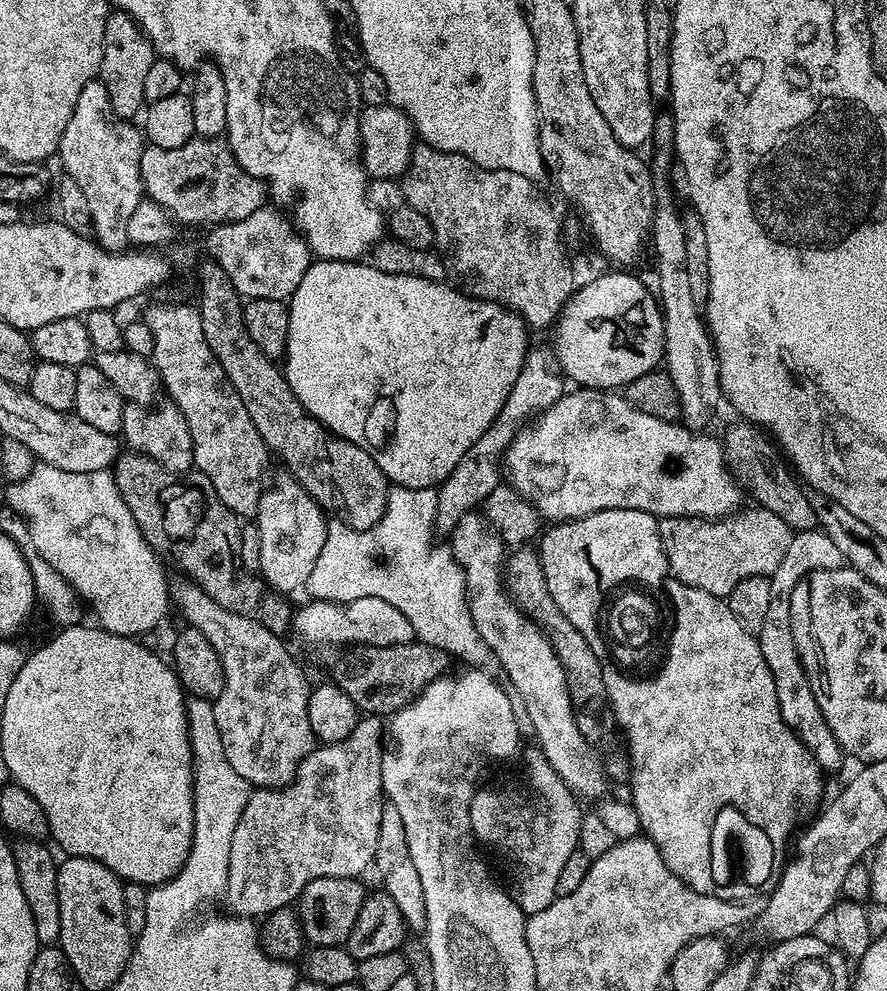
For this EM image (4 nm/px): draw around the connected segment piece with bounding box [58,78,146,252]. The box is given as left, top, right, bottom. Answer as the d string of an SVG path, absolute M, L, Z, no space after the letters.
M97 78L82 86L74 114L70 114L70 122L66 122L66 130L62 130L60 139L58 161L66 175L78 182L82 194L86 194L94 239L109 252L129 247L130 214L134 214L135 208L146 196L140 173L140 159L146 140L141 129L134 125L113 114L106 86Z

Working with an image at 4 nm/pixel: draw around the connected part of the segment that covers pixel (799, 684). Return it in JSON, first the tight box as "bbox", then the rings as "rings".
{"bbox":[758,531,845,770],"rings":[[[824,531],[795,533],[790,546],[786,546],[786,555],[782,557],[778,570],[774,570],[771,574],[770,611],[766,614],[766,618],[762,622],[762,630],[758,634],[762,658],[766,658],[766,666],[770,666],[770,674],[774,674],[774,690],[778,693],[778,706],[782,718],[786,722],[786,726],[790,726],[792,731],[799,736],[801,742],[807,746],[812,757],[815,758],[816,763],[824,770],[834,767],[839,762],[840,756],[842,757],[842,749],[840,743],[834,738],[830,726],[826,726],[826,718],[822,718],[822,710],[818,710],[818,698],[814,698],[814,690],[810,686],[808,675],[800,661],[796,645],[796,628],[790,622],[790,598],[794,594],[794,586],[805,583],[811,573],[818,572],[822,568],[842,568],[845,567],[845,564],[841,551],[834,546],[833,539],[828,538]]]}

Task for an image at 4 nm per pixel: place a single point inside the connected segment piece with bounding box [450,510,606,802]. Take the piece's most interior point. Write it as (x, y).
(518, 643)

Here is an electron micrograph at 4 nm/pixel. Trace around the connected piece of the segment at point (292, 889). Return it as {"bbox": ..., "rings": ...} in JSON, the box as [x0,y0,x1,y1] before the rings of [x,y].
{"bbox":[226,715,386,918],"rings":[[[365,715],[354,726],[350,738],[333,744],[320,744],[313,748],[312,753],[300,763],[296,776],[285,788],[256,788],[252,797],[246,802],[246,810],[242,810],[242,818],[238,818],[238,827],[234,830],[234,838],[230,838],[230,870],[228,871],[228,886],[226,889],[227,911],[245,918],[263,918],[274,910],[287,908],[299,901],[304,887],[314,878],[357,878],[363,877],[363,872],[373,867],[378,848],[378,830],[382,826],[382,810],[386,803],[384,783],[382,782],[382,762],[386,744],[380,739],[386,736],[386,728],[381,717]]]}

